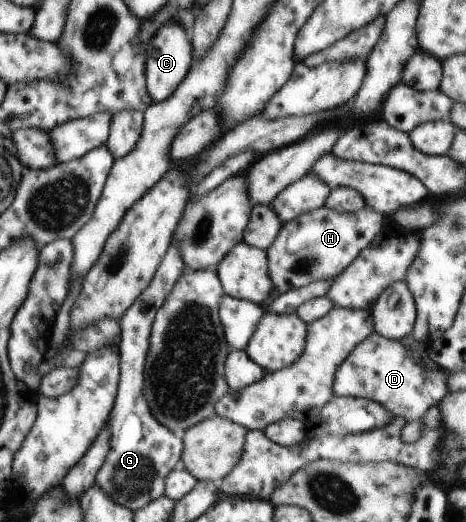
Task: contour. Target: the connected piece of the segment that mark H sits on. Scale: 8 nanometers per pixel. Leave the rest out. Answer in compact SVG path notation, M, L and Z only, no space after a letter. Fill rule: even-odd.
M367 205L354 213L337 212L324 206L284 223L266 251L269 274L276 292L273 291L265 307L290 290L306 287L309 283L330 281L342 275L381 234L387 224L385 216Z

